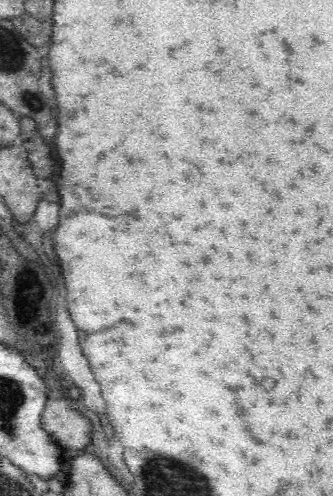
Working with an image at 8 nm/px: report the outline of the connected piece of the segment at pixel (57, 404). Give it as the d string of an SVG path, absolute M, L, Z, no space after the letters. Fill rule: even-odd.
M66 399L48 400L41 416L41 426L66 452L77 453L90 443L90 423L78 411L66 407Z

